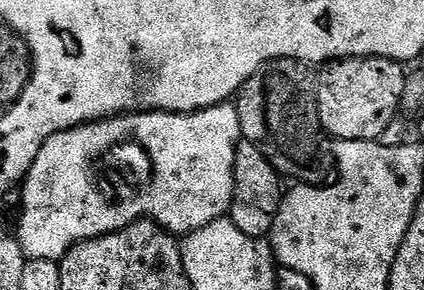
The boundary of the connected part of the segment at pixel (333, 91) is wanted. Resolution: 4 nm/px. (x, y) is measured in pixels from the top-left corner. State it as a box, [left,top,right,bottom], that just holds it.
[315,56,406,141]

